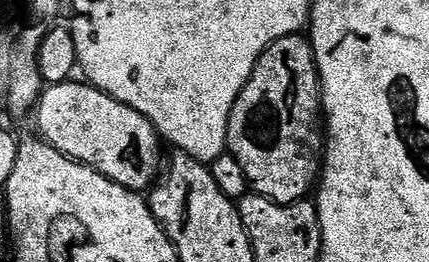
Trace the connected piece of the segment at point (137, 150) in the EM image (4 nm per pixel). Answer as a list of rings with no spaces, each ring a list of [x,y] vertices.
[[[89,82],[74,83],[49,85],[38,97],[37,105],[32,112],[34,124],[38,127],[37,135],[56,150],[69,156],[70,159],[77,160],[78,163],[86,164],[92,170],[96,170],[104,178],[139,194],[145,193],[159,179],[160,169],[164,164],[162,137],[152,126],[152,122],[148,122],[148,118],[144,118],[144,114],[132,110],[132,106],[124,106],[124,102],[104,94]]]

